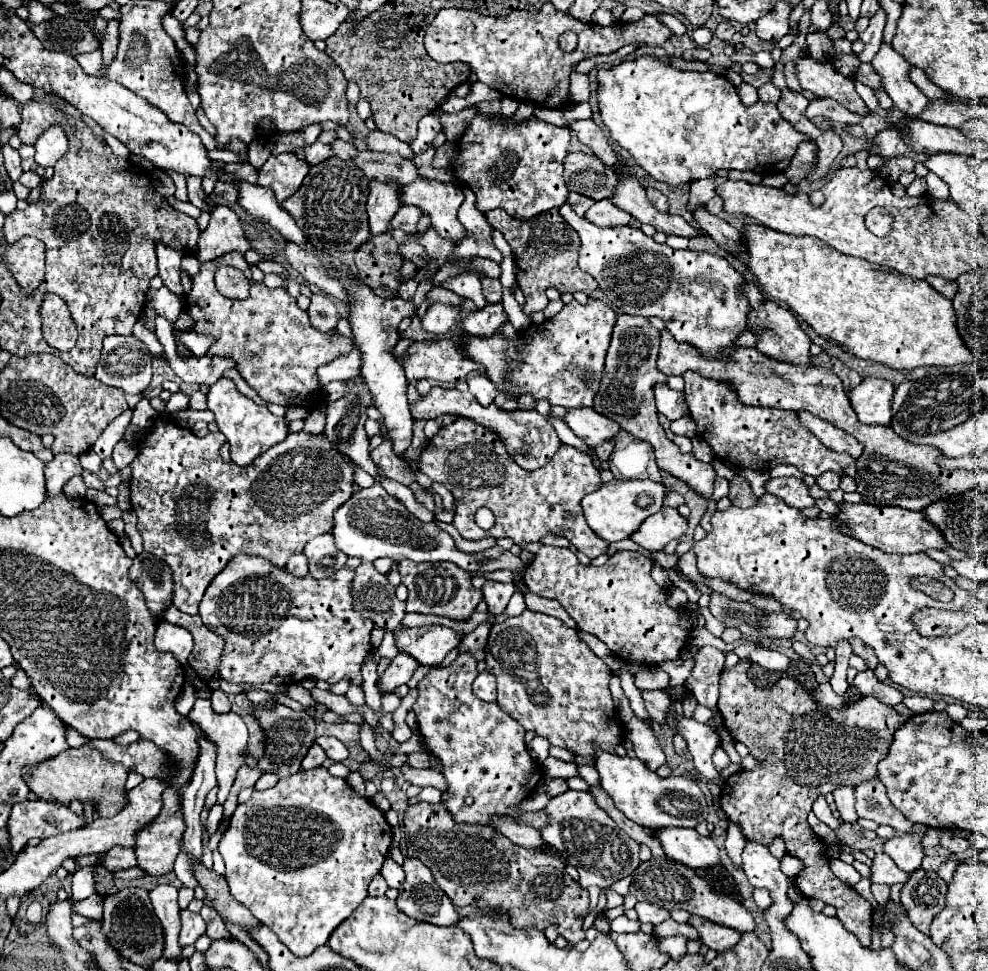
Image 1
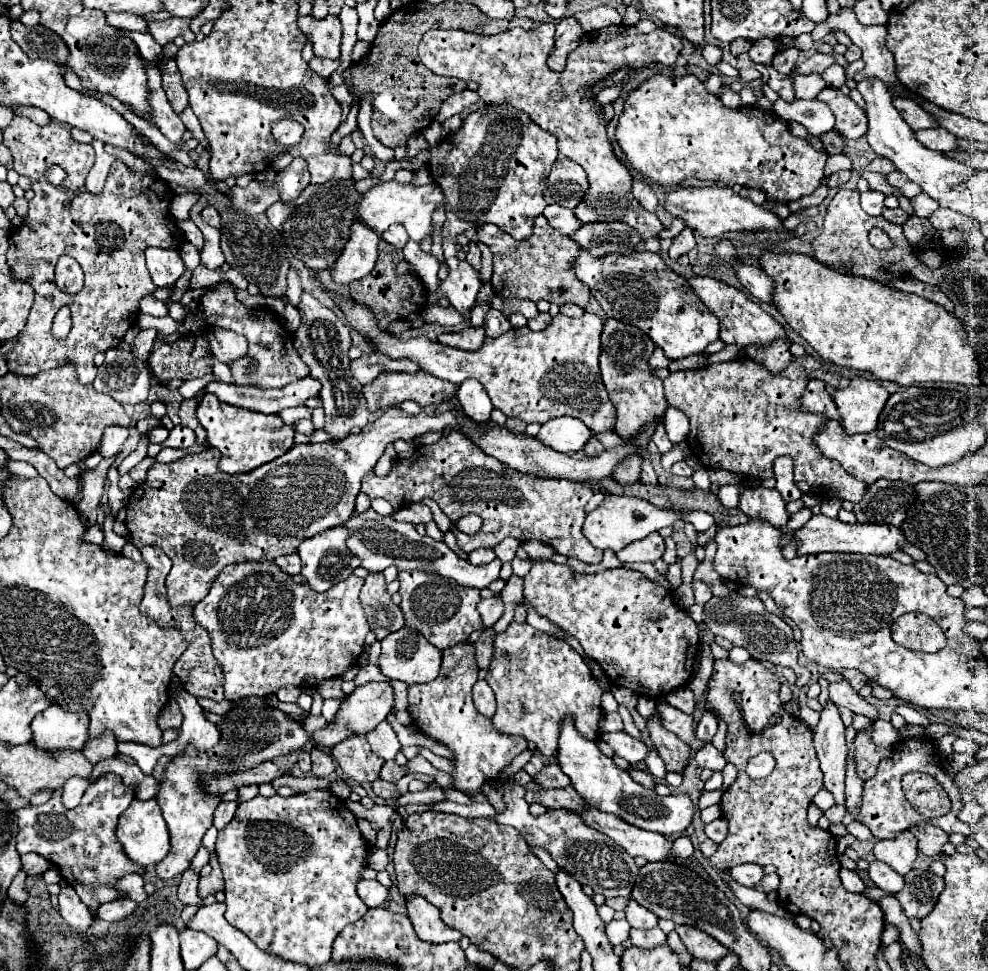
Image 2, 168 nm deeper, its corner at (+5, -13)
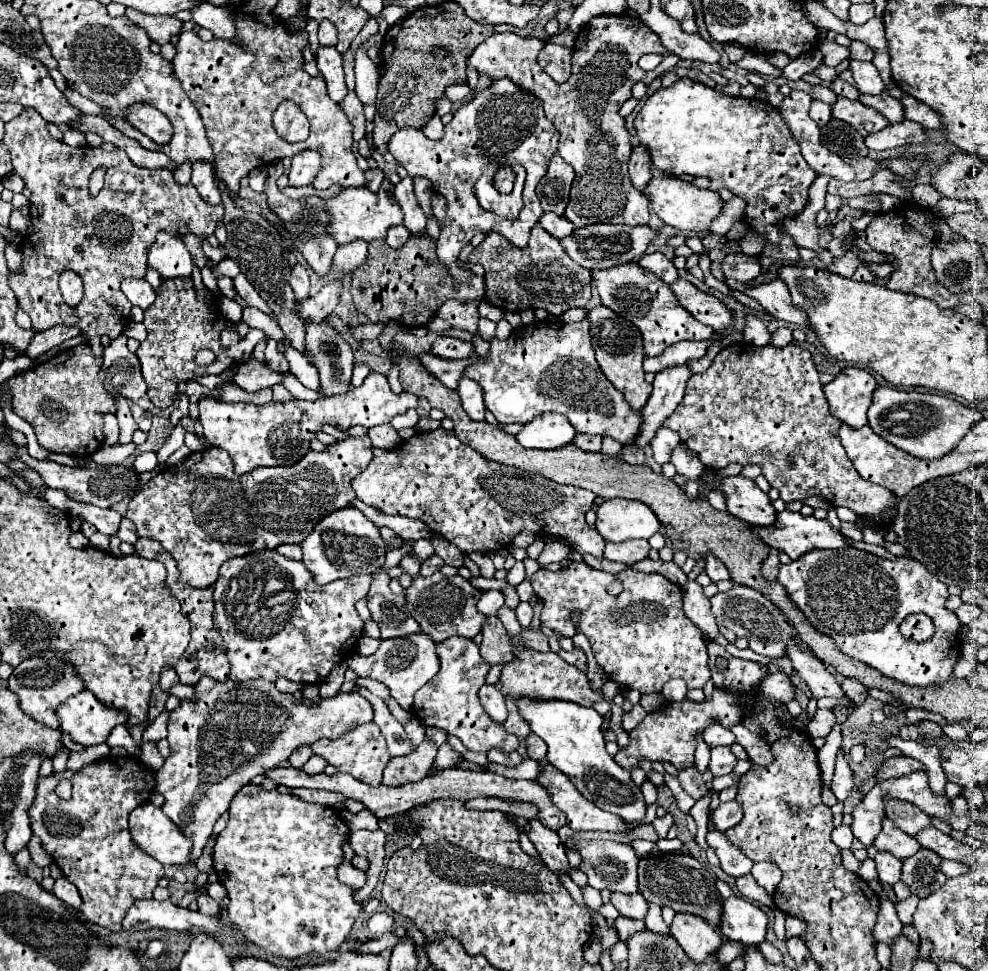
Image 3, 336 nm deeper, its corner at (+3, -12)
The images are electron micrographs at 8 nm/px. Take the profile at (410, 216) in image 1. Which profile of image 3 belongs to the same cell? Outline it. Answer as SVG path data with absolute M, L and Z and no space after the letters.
M398 224L398 226L392 226L392 228L388 230L386 242L388 242L390 248L398 250L398 248L402 248L402 246L406 244L408 238L410 238L410 232L406 230L406 226L404 226L404 224Z

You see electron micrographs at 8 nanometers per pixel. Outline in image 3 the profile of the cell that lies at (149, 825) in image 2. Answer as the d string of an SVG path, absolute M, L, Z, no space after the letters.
M144 802L130 814L130 834L134 842L164 866L184 866L190 862L192 842L184 832L152 802Z

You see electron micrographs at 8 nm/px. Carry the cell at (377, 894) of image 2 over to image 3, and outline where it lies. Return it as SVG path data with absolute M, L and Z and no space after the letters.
M342 860L342 866L338 866L338 880L350 888L360 888L366 880L362 870L356 870L348 860Z

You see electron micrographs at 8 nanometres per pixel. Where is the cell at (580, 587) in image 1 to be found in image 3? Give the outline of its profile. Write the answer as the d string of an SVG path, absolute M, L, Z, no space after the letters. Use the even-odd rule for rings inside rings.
M584 562L570 564L564 570L546 570L540 568L532 576L532 588L534 594L542 600L544 608L540 614L540 620L546 628L556 630L558 634L572 638L574 634L582 632L594 652L594 658L598 666L606 672L606 676L614 682L618 682L624 688L636 688L642 694L648 692L660 692L662 686L670 678L682 678L688 688L702 688L710 680L708 670L708 654L706 654L706 642L700 628L696 628L682 610L682 590L678 584L670 582L662 574L646 574L640 570L626 568L618 576L612 576L602 570L594 570ZM614 580L620 580L624 584L624 590L618 596L610 596L606 592L608 584ZM578 610L578 622L572 620L572 612Z

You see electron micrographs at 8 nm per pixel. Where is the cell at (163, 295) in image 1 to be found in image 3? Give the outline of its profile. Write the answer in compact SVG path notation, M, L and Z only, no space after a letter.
M126 278L122 282L122 292L126 294L126 298L134 306L140 306L142 310L148 310L152 306L152 302L154 302L154 296L156 296L152 286L142 278L136 278L136 280L134 278Z

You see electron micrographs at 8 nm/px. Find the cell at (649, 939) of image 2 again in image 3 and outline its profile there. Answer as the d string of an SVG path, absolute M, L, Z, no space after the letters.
M618 916L618 918L614 920L614 928L616 928L620 940L626 940L628 936L632 936L632 934L636 934L636 932L646 930L646 926L644 926L642 920L630 920L630 918L626 918L626 916Z

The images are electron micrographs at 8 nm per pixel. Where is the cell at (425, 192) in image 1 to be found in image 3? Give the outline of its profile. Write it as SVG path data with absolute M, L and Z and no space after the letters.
M366 186L362 188L344 188L338 196L328 198L324 202L324 210L330 212L330 222L326 226L326 232L334 238L338 245L348 244L354 240L364 240L364 242L372 242L372 240L380 240L386 238L386 232L390 226L400 224L404 220L404 214L398 206L398 202L394 198L390 198L384 190L378 192L378 196L374 192L370 192Z

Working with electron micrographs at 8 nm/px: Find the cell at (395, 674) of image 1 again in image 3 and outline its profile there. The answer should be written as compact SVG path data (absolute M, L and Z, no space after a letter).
M210 676L200 678L200 680L194 684L194 696L192 696L190 700L180 700L180 706L174 708L174 710L170 712L170 720L168 720L170 756L166 758L164 766L156 772L156 792L160 792L160 794L166 798L166 802L164 802L164 806L162 806L164 814L166 814L174 824L178 824L178 826L182 828L182 832L184 832L184 834L194 842L194 848L192 848L190 858L192 858L192 860L198 860L198 858L200 858L202 848L204 848L204 844L208 842L208 838L210 838L210 834L212 834L212 826L214 826L214 822L216 822L216 820L218 820L218 818L228 810L230 800L234 798L234 794L236 794L242 786L246 786L254 776L264 774L266 770L278 768L282 762L288 760L288 756L290 756L298 746L304 746L304 744L316 742L318 738L332 738L332 740L334 740L334 738L338 738L340 734L344 734L344 732L348 732L348 730L352 730L352 728L356 728L356 726L360 726L360 724L370 722L372 718L374 718L372 704L370 704L364 696L360 696L358 692L340 692L340 694L336 694L336 696L332 696L332 698L320 698L318 702L312 702L312 700L306 700L306 698L296 700L292 694L278 692L276 686L274 686L272 682L266 682L266 680L262 680L262 678L258 678L258 680L250 680L250 682L246 682L246 684L242 684L242 682L230 682L230 680L226 680L226 682L214 682L214 678L210 678Z

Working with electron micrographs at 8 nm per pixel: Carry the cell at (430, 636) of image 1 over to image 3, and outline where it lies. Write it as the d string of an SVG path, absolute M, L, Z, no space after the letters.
M412 634L412 636L402 636L402 638L394 638L394 640L382 640L380 648L372 654L372 656L360 656L354 654L348 658L348 666L360 676L360 678L372 678L382 682L388 690L390 696L406 710L412 712L412 698L414 692L430 682L434 678L434 674L438 672L438 656L434 650L434 642L430 640L430 636L422 634Z

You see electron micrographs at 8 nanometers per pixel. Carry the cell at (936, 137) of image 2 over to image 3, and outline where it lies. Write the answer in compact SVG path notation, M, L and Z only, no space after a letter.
M912 120L890 124L864 138L864 144L870 150L888 150L888 148L900 148L904 144L922 144L922 142L926 142L924 128Z

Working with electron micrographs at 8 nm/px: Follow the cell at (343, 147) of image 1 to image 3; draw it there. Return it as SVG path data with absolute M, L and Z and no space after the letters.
M370 168L370 170L366 172L366 188L368 188L368 190L378 192L382 180L384 180L384 174L382 174L378 168Z

